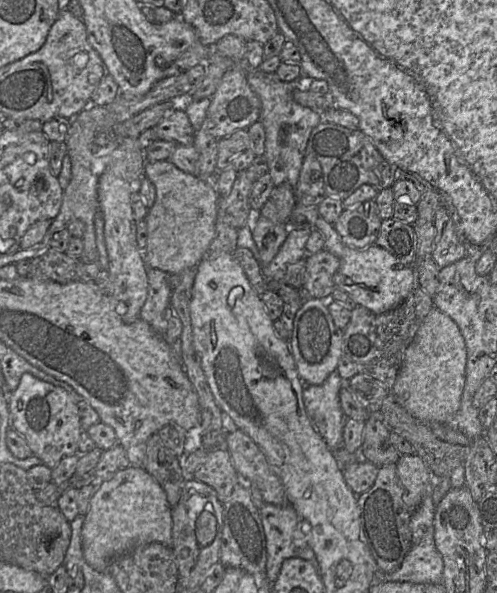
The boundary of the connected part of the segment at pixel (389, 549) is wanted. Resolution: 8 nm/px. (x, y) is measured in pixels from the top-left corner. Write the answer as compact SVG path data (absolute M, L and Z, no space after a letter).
M395 464L379 467L374 484L357 496L357 504L360 527L378 569L385 573L396 571L411 548L412 533L410 530L411 511L403 500L403 488Z

